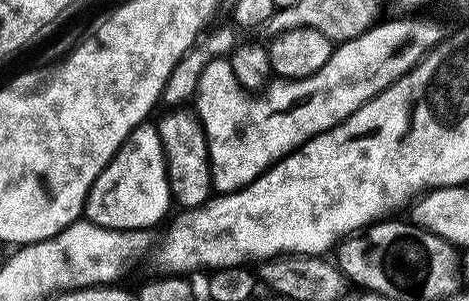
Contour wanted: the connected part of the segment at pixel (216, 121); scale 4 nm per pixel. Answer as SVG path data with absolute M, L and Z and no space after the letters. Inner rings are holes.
M387 19L384 23L377 24L376 27L368 26L360 35L353 37L352 40L340 42L338 46L332 50L329 61L325 61L325 65L321 65L321 69L317 69L317 73L313 73L304 79L285 79L272 82L258 97L243 90L243 86L239 84L237 77L233 77L231 64L226 58L212 60L211 63L205 65L204 71L200 75L199 87L193 96L193 104L195 103L193 111L199 120L199 124L203 126L203 132L207 134L207 148L211 154L211 182L214 190L219 193L234 193L240 191L243 187L249 186L257 176L263 174L267 168L275 163L278 163L284 155L291 154L291 152L297 150L302 143L307 143L312 139L314 135L320 135L321 132L337 126L343 122L343 120L349 118L362 103L367 103L375 95L381 94L386 87L396 83L400 77L410 73L411 70L422 61L423 56L426 55L431 48L438 47L444 38L445 30L443 31L442 25L435 19Z

